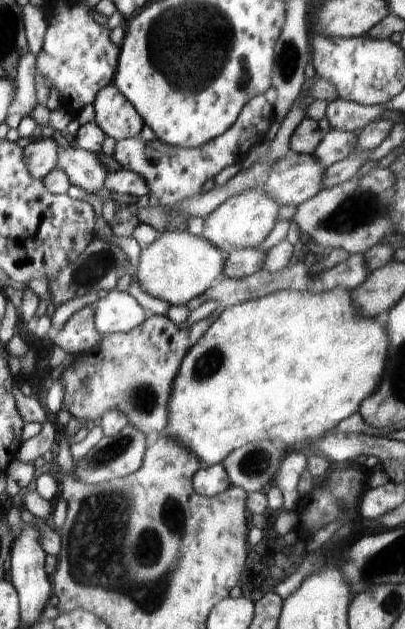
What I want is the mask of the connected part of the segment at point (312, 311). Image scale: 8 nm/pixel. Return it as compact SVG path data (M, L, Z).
M338 287L334 291L329 291L328 293L311 293L309 291L297 292L294 290L278 290L277 292L272 292L267 296L253 299L250 301L245 301L236 305L228 306L219 314L219 317L209 325L209 328L205 331L205 334L200 338L199 344L197 346L193 345L193 354L189 354L189 358L185 359L185 366L181 366L181 374L176 374L177 386L172 386L173 398L169 397L168 402L168 426L166 433L173 439L178 441L181 446L184 446L187 451L190 451L198 459L200 459L201 466L210 467L213 465L219 465L221 462L225 461L235 450L239 449L240 446L247 445L255 441L273 441L279 440L285 445L289 445L293 450L297 450L299 446L307 446L309 442L317 441L320 439L325 432L331 432L336 426L348 416L353 413L357 413L360 409L360 404L364 401L365 397L368 397L375 390L379 389L379 384L385 375L385 370L387 368L387 354L388 352L388 332L383 326L383 321L379 317L372 319L371 317L361 317L356 310L356 307L352 305L352 292L346 291L344 287Z

